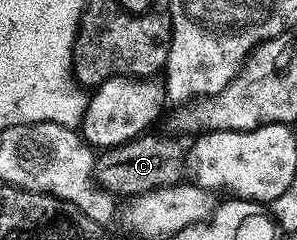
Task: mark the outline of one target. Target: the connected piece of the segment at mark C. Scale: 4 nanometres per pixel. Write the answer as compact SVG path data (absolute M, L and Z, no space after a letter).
M145 133L117 147L106 147L96 156L93 178L102 191L108 191L114 197L142 195L147 191L168 187L182 178L183 160L187 154L183 143L181 147L177 139L163 139L151 134Z

